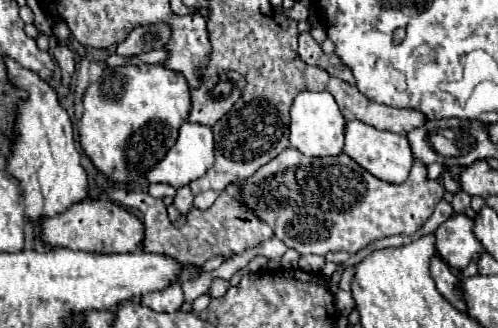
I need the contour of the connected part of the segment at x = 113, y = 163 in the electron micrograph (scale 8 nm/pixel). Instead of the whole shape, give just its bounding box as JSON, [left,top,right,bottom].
[79,64,191,184]

